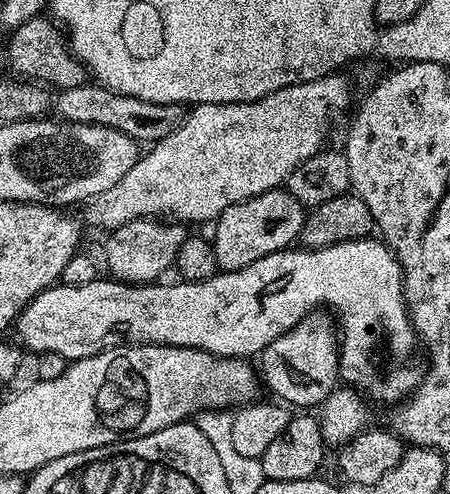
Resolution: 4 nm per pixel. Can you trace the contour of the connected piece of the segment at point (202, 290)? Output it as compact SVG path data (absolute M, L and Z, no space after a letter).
M378 238L346 240L343 244L333 244L327 248L291 246L284 252L273 252L256 262L252 262L252 266L244 266L240 270L232 270L231 272L219 271L218 275L207 280L177 282L178 284L162 284L163 282L124 284L113 278L105 279L97 278L84 285L68 285L59 282L52 288L45 288L35 300L30 301L30 305L17 318L16 329L18 328L19 334L22 335L21 347L27 353L36 352L35 354L43 354L55 352L56 355L62 356L67 362L83 360L89 356L100 354L105 348L116 348L124 344L166 344L169 348L195 348L201 352L210 352L213 356L254 358L261 354L272 342L276 342L276 338L280 338L280 334L292 330L292 326L296 326L296 322L300 322L305 316L309 316L315 310L326 309L333 313L335 317L342 316L342 324L340 320L338 374L343 385L351 386L365 397L369 398L371 396L372 399L378 402L398 404L405 398L408 398L422 384L422 380L426 376L428 356L420 347L420 337L415 332L414 325L410 323L410 311L406 308L406 299L402 289L402 268L398 264L397 256Z

